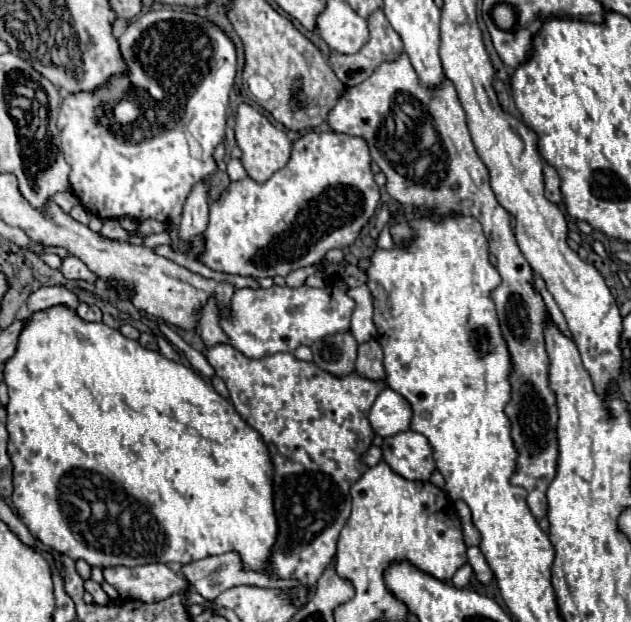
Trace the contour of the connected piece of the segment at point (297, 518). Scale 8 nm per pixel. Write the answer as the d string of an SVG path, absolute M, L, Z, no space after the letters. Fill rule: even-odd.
M230 344L208 348L206 358L216 370L216 376L226 382L236 412L262 436L262 440L270 448L270 456L274 462L274 510L278 516L280 534L274 546L268 574L280 578L298 578L302 586L314 588L320 574L334 558L340 530L350 516L350 486L364 474L366 464L362 462L362 454L372 446L374 440L374 430L368 422L368 410L372 408L372 402L378 398L380 390L386 388L386 382L364 378L358 372L348 374L348 378L332 378L332 374L320 370L314 362L296 360L288 352L254 360L244 356ZM296 370L314 374L322 372L322 378L314 378L314 382L308 382L308 378L296 376Z

